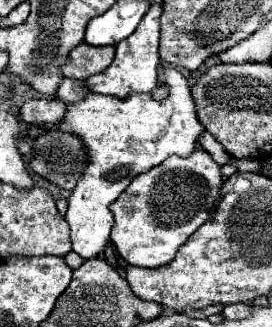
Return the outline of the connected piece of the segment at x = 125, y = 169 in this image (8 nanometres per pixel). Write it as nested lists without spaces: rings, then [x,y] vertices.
[[[172,67],[164,69],[159,78],[167,79],[165,83],[170,93],[162,102],[152,100],[150,94],[130,94],[126,98],[88,94],[84,100],[70,104],[64,120],[58,124],[58,128],[78,136],[88,154],[86,168],[68,198],[64,216],[70,224],[72,250],[84,260],[104,252],[114,222],[108,204],[130,186],[132,178],[148,172],[174,154],[184,158],[200,148],[198,138],[204,134],[204,128],[196,118],[186,78]]]

